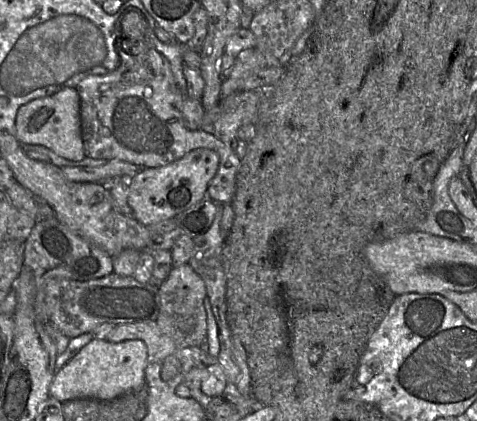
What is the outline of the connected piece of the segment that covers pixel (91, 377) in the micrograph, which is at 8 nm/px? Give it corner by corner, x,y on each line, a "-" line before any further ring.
93,339
56,372
49,388
50,396
64,403
82,397
111,400
129,391
140,391
145,385
147,357
142,340
115,343

